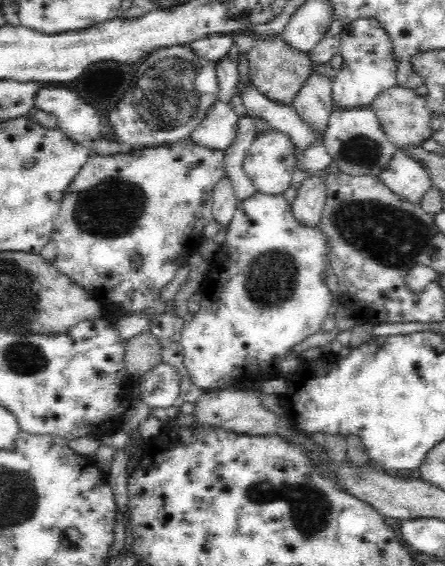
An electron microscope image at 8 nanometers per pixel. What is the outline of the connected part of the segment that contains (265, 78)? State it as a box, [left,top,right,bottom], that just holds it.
[248,36,313,106]

